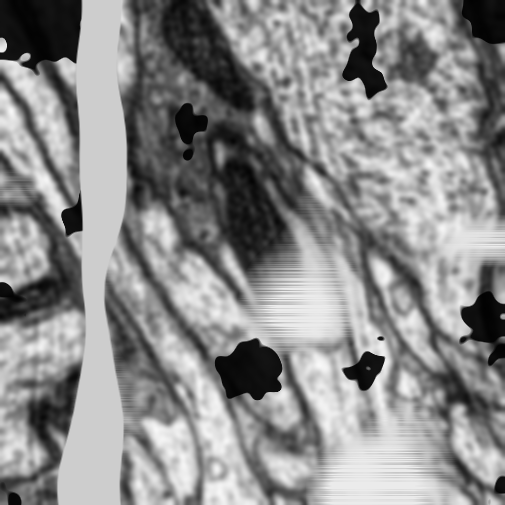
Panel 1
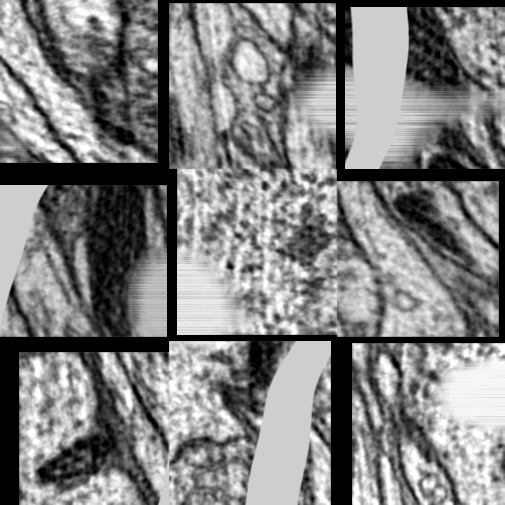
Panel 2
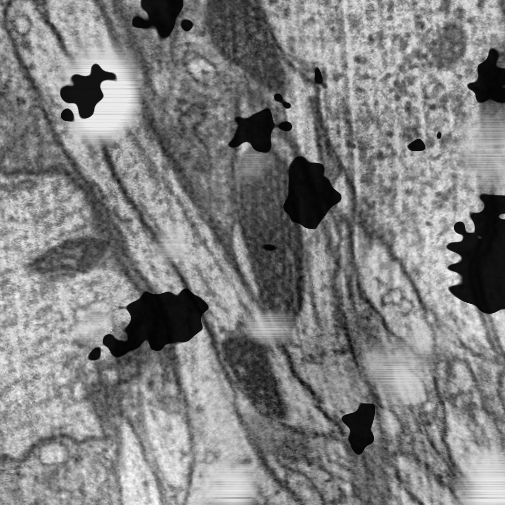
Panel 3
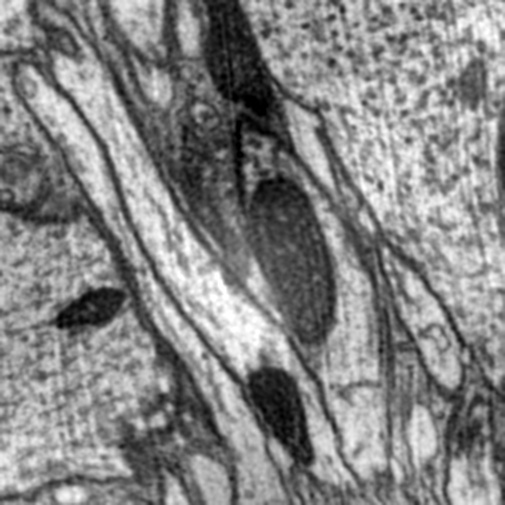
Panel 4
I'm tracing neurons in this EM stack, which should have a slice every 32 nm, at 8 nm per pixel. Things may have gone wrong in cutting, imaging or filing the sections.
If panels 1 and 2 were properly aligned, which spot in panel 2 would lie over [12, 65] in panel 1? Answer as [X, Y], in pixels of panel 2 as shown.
[11, 54]

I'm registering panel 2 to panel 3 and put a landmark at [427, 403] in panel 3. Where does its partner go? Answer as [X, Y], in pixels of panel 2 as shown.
[265, 85]

